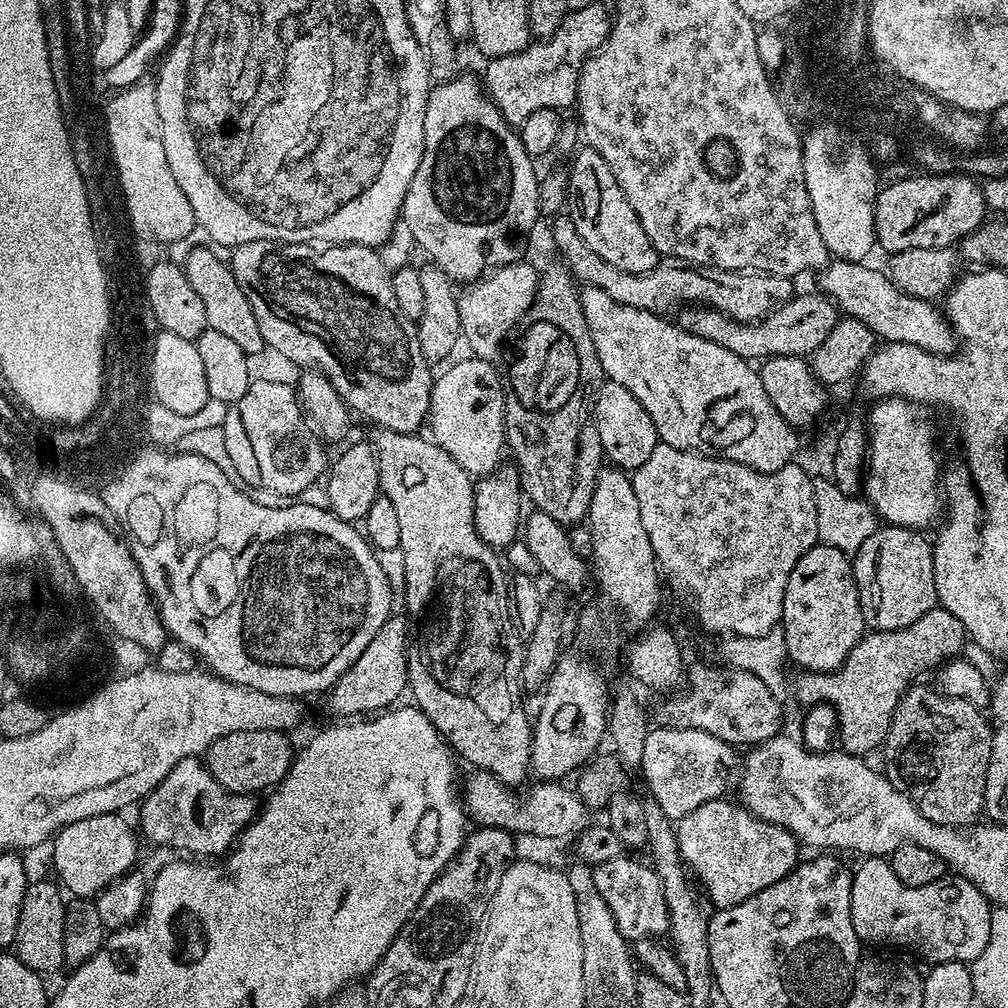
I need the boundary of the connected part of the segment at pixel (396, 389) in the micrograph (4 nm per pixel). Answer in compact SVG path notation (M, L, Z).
M255 240L245 244L237 244L231 249L230 267L238 286L242 286L242 294L246 294L246 302L254 310L254 318L258 318L258 330L262 330L262 338L269 349L273 348L280 356L285 356L292 364L304 364L309 369L322 373L328 380L332 391L340 395L341 400L353 413L373 420L380 428L389 428L391 432L410 432L413 434L425 427L432 393L434 372L431 372L430 361L422 354L420 343L416 340L416 329L398 310L398 301L394 298L392 273L382 264L382 258L375 247L367 244L345 244L343 246L313 246L306 244L281 244L275 240Z

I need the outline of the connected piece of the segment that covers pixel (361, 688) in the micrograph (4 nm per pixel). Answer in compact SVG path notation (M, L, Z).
M393 614L388 617L382 630L370 638L370 646L358 654L356 661L332 685L326 699L336 718L360 718L391 709L399 701L396 699L405 695L408 687L408 646L406 620L403 615L400 616Z

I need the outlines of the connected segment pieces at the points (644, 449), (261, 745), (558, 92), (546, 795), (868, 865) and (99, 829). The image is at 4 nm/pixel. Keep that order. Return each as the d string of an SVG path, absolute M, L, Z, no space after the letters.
M611 382L600 385L594 401L594 419L609 465L621 470L635 470L642 466L642 462L646 462L646 458L650 458L650 454L654 454L658 443L654 422L650 414L646 414L642 402L638 402L638 398L634 398L626 386Z
M235 732L213 742L206 753L206 767L227 792L263 793L283 780L294 759L294 747L282 732Z
M594 2L582 10L569 11L568 17L550 34L550 38L529 42L522 50L505 56L494 56L487 61L482 75L482 87L488 97L506 118L506 122L519 126L537 110L565 110L576 102L578 78L584 63L606 42L612 28L613 17L607 3Z
M483 770L469 771L468 781L463 781L462 792L466 797L466 812L469 817L476 816L476 824L485 828L503 828L513 834L521 832L524 836L537 836L540 840L564 840L575 838L590 826L590 809L580 799L579 792L564 782L536 782L528 796L516 800L509 785L504 784L494 774Z
M865 857L853 871L851 884L851 924L863 943L900 946L918 952L929 965L958 961L971 964L981 956L990 940L990 901L962 874L948 874L929 885L908 887L898 881L885 857Z
M111 812L94 818L82 818L78 822L70 822L66 827L61 828L51 841L52 864L56 867L59 883L76 898L95 898L99 892L110 882L114 882L119 876L125 876L127 872L133 871L136 860L137 833L123 820L123 815Z

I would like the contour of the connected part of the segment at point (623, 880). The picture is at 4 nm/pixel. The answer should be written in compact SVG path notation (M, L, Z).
M629 858L611 860L593 867L594 883L610 908L614 922L629 942L660 938L668 932L668 907L662 894L662 882L651 867L635 864Z

